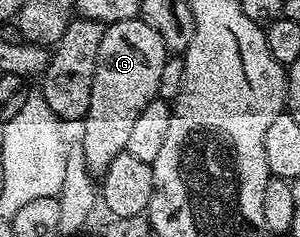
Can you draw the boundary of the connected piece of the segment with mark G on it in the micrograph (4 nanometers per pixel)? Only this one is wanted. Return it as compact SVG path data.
M141 19L107 24L103 28L100 48L96 51L96 71L92 75L92 99L80 125L80 148L91 177L103 178L114 157L126 152L128 135L136 119L140 119L140 111L159 96L166 58L168 52L160 35Z

